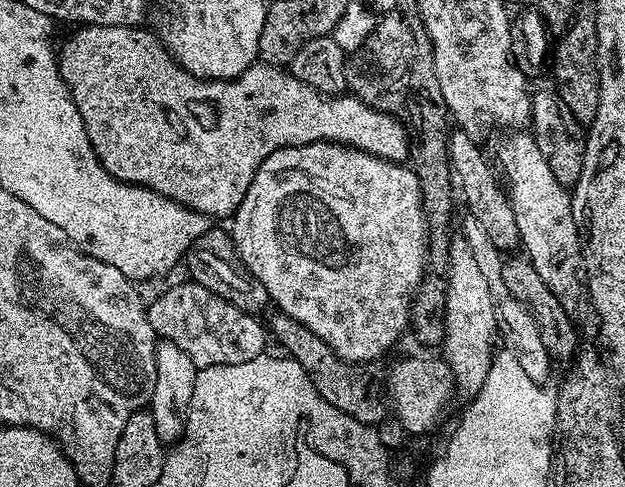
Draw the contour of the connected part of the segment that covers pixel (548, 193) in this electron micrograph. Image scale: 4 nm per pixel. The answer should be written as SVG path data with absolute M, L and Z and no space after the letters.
M516 130L496 148L496 160L506 185L508 201L518 222L518 234L523 255L538 270L542 282L562 302L569 314L575 313L576 303L582 300L582 236L572 217L572 197L569 189L554 178L550 166L538 150L531 131Z

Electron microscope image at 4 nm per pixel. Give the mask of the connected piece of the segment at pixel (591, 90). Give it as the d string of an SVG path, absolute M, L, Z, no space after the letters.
M577 11L568 27L563 29L560 41L555 41L550 52L550 73L556 81L556 93L566 102L570 114L578 118L578 122L585 126L591 125L598 114L598 98L600 97L600 66L596 62L598 50L598 30L596 29L595 11Z

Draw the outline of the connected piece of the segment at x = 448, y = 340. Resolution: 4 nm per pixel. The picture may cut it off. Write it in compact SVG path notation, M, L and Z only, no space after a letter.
M456 234L448 241L448 259L446 261L446 287L444 289L444 342L443 359L448 361L452 371L454 388L464 398L471 398L482 390L486 374L492 365L494 349L492 339L497 339L496 305L482 278L482 270L474 262L474 254L468 245L468 239Z

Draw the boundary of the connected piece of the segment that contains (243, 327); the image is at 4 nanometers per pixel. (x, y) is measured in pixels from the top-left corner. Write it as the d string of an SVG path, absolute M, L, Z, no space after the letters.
M187 282L188 284L176 284L173 288L168 288L156 301L147 305L148 309L148 321L150 326L156 331L157 337L160 340L169 340L174 342L174 346L178 346L178 350L186 350L186 354L190 354L190 358L195 362L197 369L203 370L210 366L218 366L219 364L237 364L238 362L250 362L250 358L258 358L265 355L266 348L264 348L264 332L266 336L266 328L259 324L257 317L251 312L243 312L234 307L230 302L226 302L218 294L214 294L210 290L206 290L206 286L197 284L195 282Z

